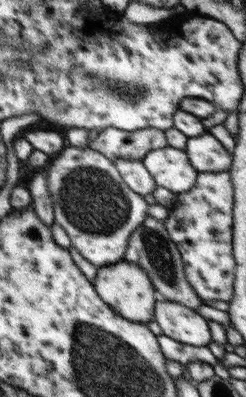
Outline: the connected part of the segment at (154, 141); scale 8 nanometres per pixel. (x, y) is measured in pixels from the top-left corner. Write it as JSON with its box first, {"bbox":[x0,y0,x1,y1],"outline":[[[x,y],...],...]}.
{"bbox":[90,128,167,162],"outline":[[[105,128],[90,144],[91,149],[102,153],[112,162],[119,158],[142,160],[150,151],[167,146],[164,131],[157,128],[130,132],[121,128]]]}

